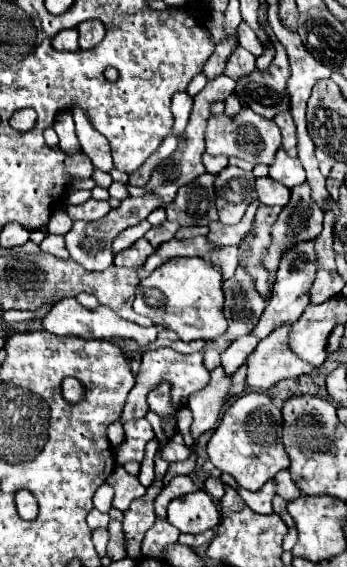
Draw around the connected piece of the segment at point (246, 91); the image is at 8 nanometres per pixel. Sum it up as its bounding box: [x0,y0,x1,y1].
[234,17,290,118]

